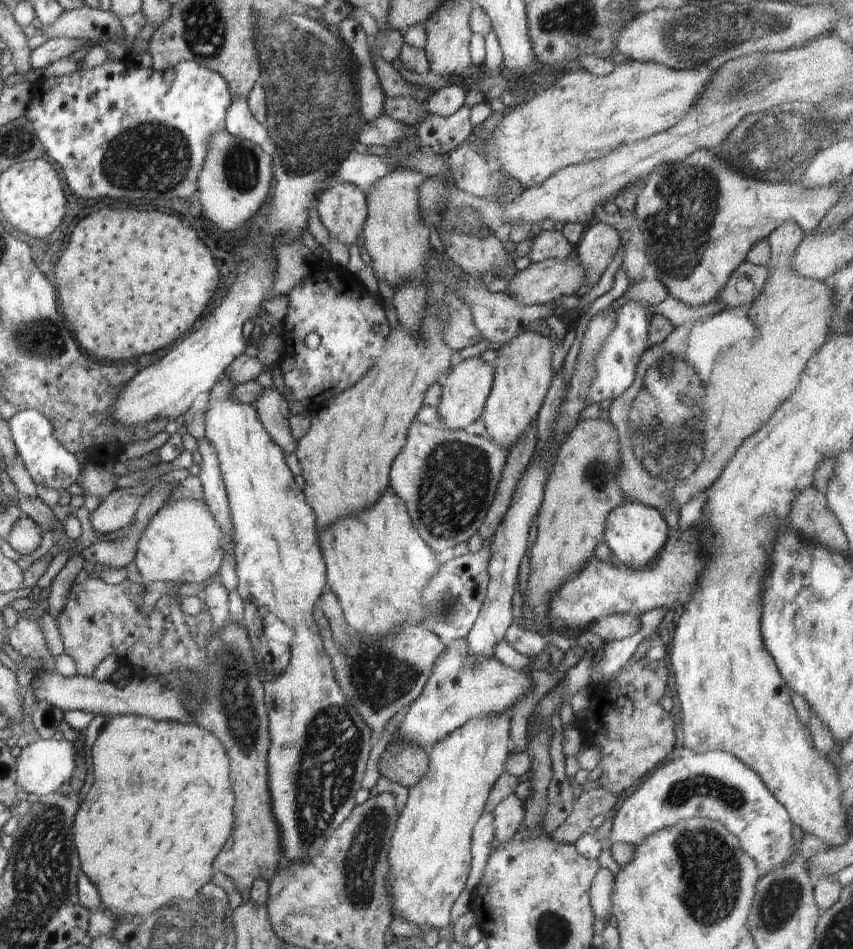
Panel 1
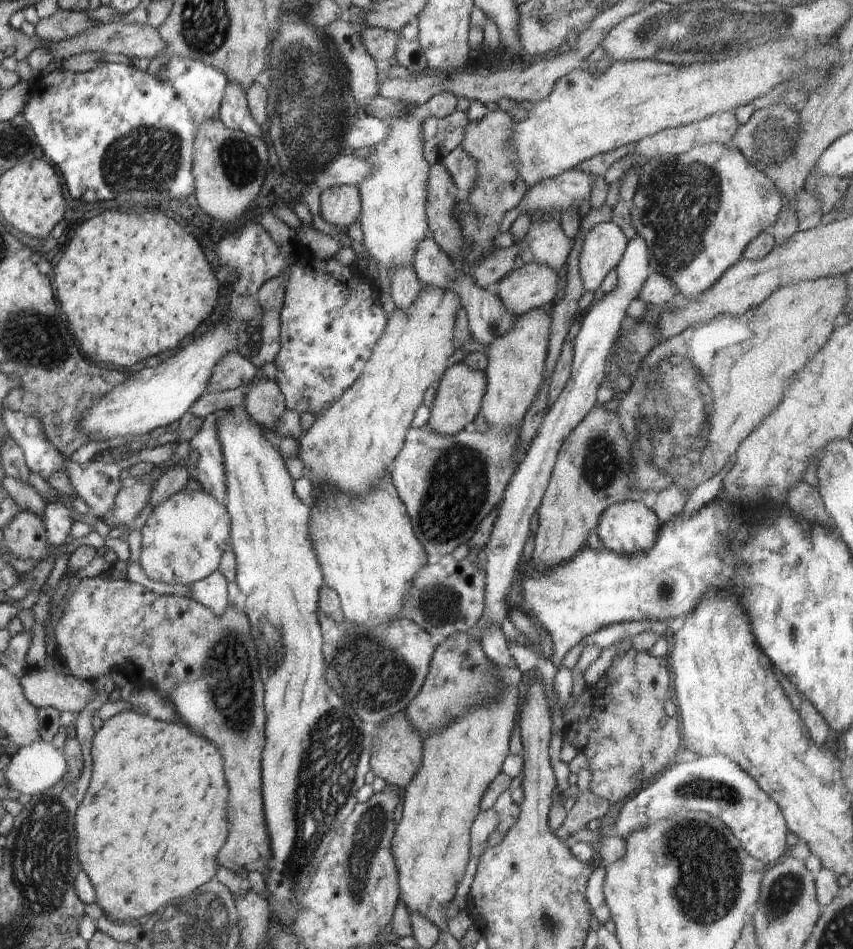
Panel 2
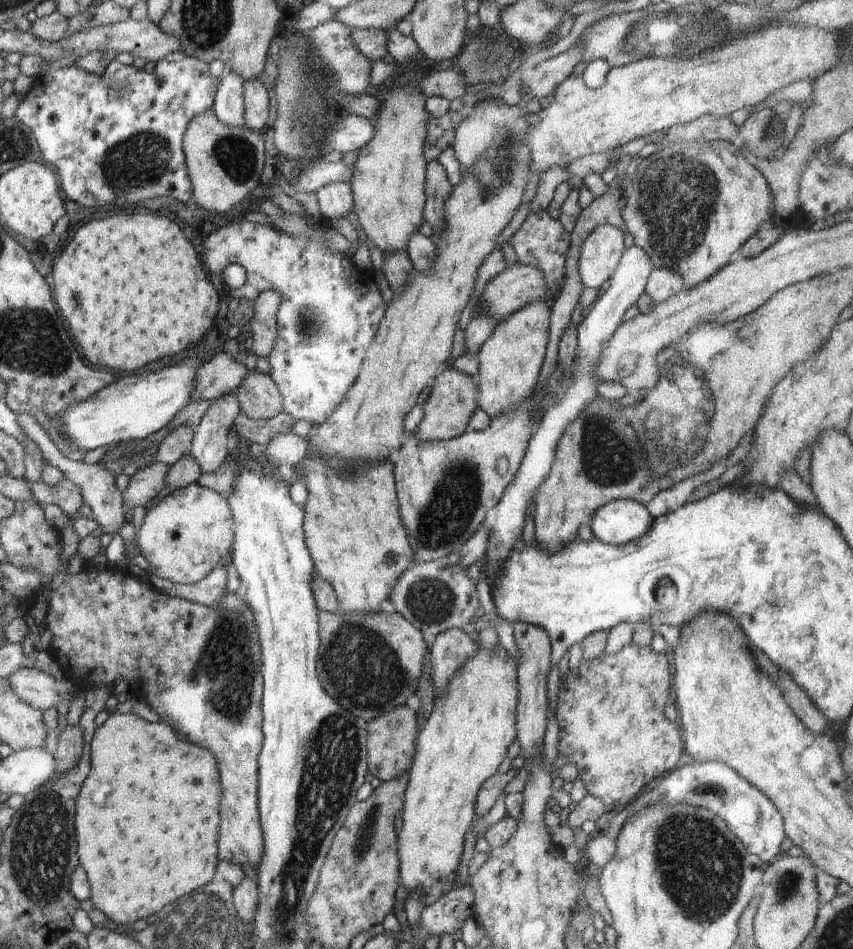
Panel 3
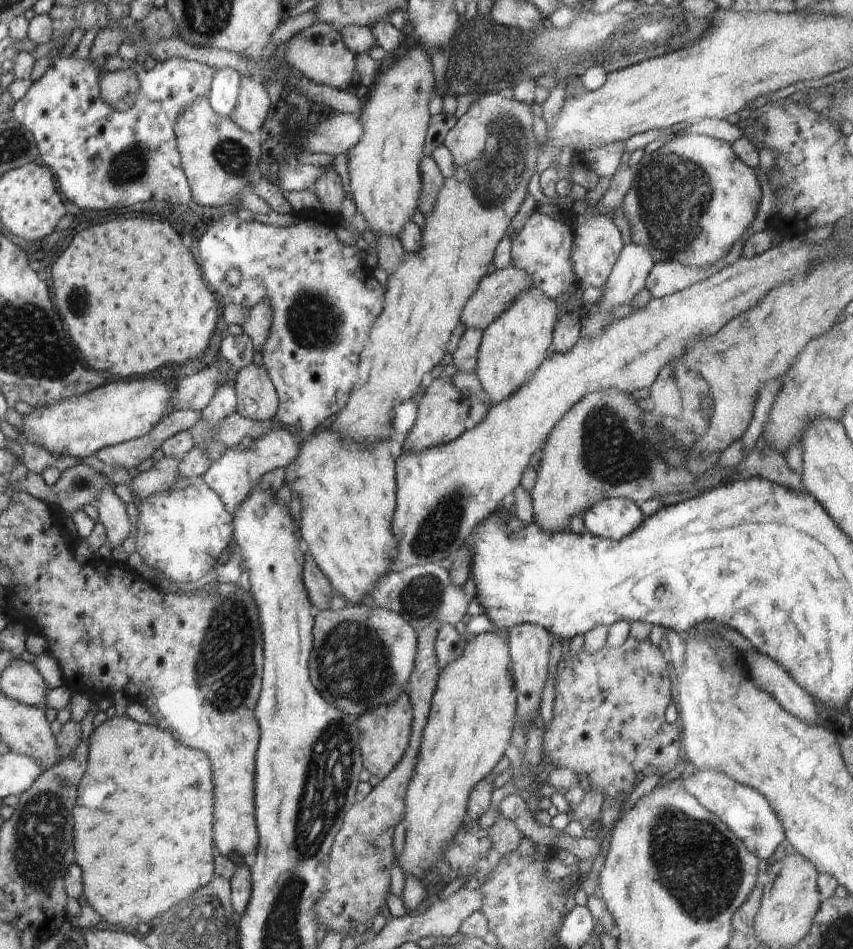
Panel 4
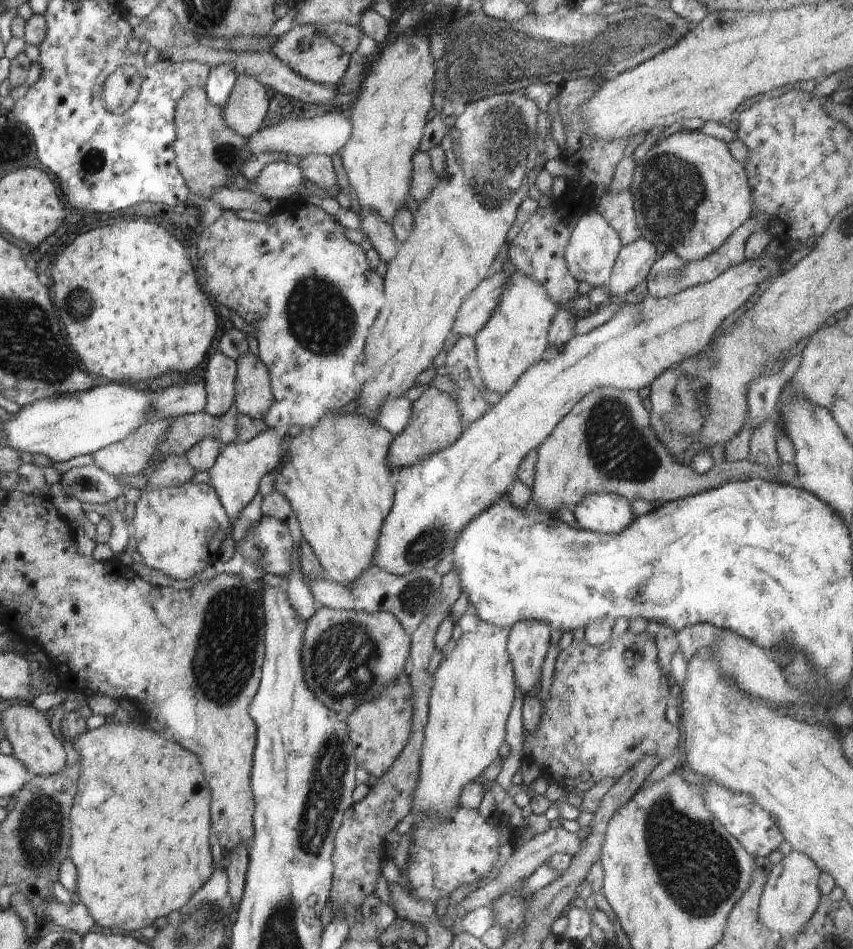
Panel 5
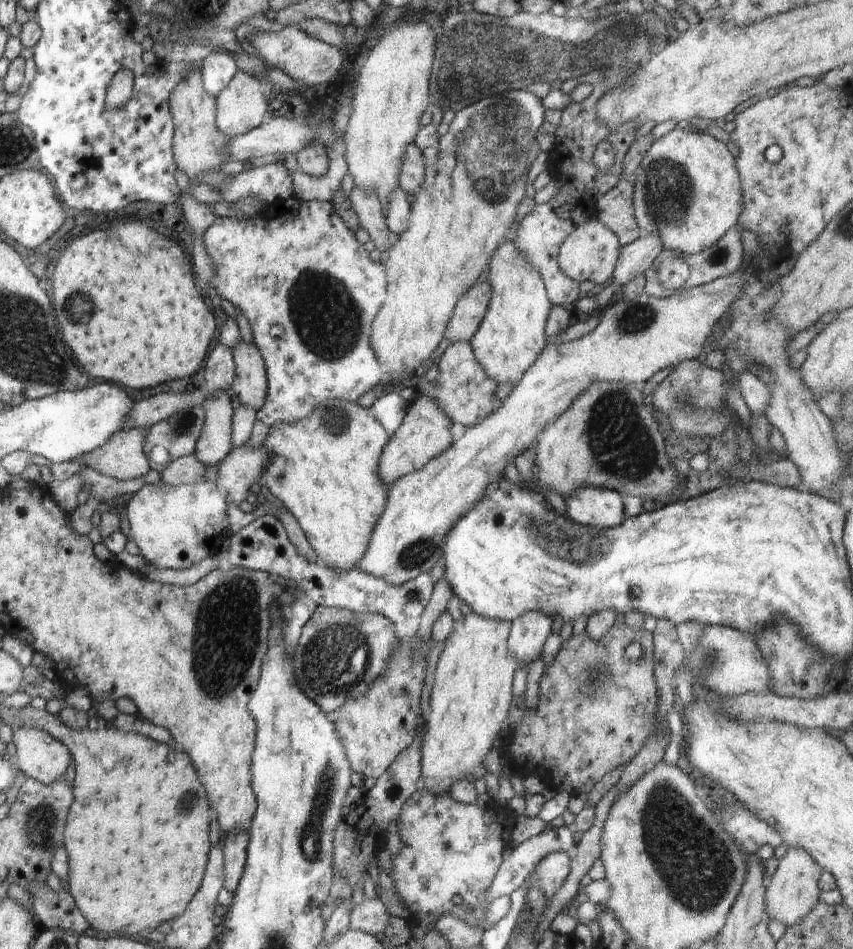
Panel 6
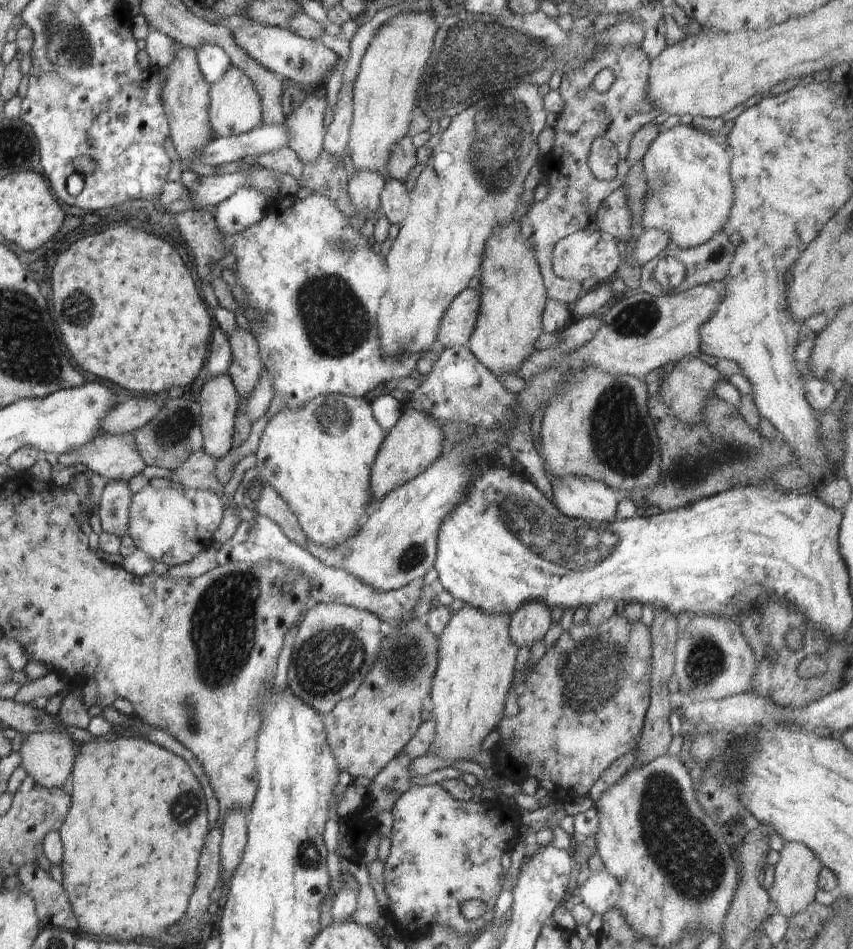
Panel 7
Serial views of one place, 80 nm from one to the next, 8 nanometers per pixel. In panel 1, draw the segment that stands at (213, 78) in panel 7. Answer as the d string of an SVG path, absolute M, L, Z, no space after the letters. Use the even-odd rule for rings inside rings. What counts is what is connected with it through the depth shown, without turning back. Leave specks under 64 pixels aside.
M244 97L231 98L225 114L225 129L230 134L244 140L254 141L258 146L268 138L267 127L261 125L250 110L247 99Z

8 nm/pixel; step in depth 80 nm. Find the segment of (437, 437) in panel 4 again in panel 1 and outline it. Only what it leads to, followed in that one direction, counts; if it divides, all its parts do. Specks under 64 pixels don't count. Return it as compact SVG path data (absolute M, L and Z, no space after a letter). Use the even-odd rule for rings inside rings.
M480 356L464 359L450 368L441 386L441 399L436 408L444 428L464 431L467 426L481 417L487 396L492 388L493 376L493 364L486 364Z

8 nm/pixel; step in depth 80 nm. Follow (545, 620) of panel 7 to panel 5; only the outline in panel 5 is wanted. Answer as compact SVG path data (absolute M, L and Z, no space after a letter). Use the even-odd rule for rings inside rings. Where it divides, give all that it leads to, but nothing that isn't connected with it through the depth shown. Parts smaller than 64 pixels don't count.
M526 620L518 622L510 630L507 652L510 656L516 688L521 691L521 694L524 695L523 698L525 698L534 691L538 686L538 682L540 682L542 664L544 664L548 648L550 648L551 628L546 622Z

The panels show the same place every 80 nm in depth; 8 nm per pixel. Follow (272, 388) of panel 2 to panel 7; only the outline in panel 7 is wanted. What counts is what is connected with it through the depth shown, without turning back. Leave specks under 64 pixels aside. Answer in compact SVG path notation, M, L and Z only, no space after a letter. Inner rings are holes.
M237 327L227 338L232 352L232 362L228 368L230 382L234 384L239 398L247 399L264 372L259 348L248 329Z

